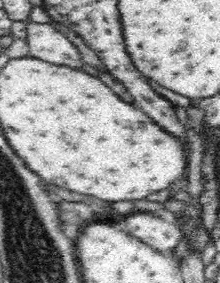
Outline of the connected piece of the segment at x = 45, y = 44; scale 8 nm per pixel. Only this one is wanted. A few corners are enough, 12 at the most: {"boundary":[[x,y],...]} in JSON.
{"boundary":[[27,21],[27,56],[79,68],[78,49],[53,24]]}

